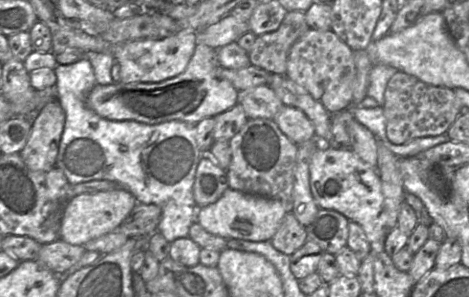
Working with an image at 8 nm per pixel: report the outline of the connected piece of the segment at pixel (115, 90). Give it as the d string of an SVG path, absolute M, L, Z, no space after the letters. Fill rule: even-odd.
M198 42L186 69L177 76L157 83L96 84L87 97L87 105L102 118L112 121L159 124L177 120L196 124L238 103L239 91L228 80L217 76L217 67L216 50Z

